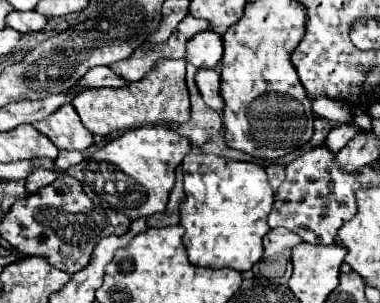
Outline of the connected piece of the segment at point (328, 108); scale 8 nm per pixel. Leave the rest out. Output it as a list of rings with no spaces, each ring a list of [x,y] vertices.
[[[318,95],[312,99],[312,107],[314,107],[314,113],[318,117],[324,117],[328,121],[334,121],[334,123],[346,123],[352,119],[352,113],[350,113],[350,107],[342,101],[336,101],[336,99],[330,99],[326,95]]]

